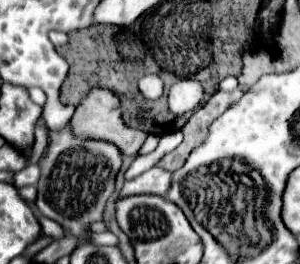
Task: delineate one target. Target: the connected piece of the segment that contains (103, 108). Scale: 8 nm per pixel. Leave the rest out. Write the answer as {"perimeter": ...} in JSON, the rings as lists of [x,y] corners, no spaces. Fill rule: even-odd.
{"perimeter":[[[92,89],[84,99],[82,103],[76,107],[76,113],[72,117],[72,123],[70,123],[70,129],[76,137],[80,139],[104,139],[112,145],[116,145],[126,157],[134,157],[138,153],[138,149],[142,147],[144,143],[144,137],[146,133],[144,131],[138,131],[138,129],[130,129],[124,125],[122,121],[122,111],[120,111],[120,101],[118,97],[108,91],[108,89]]]}

